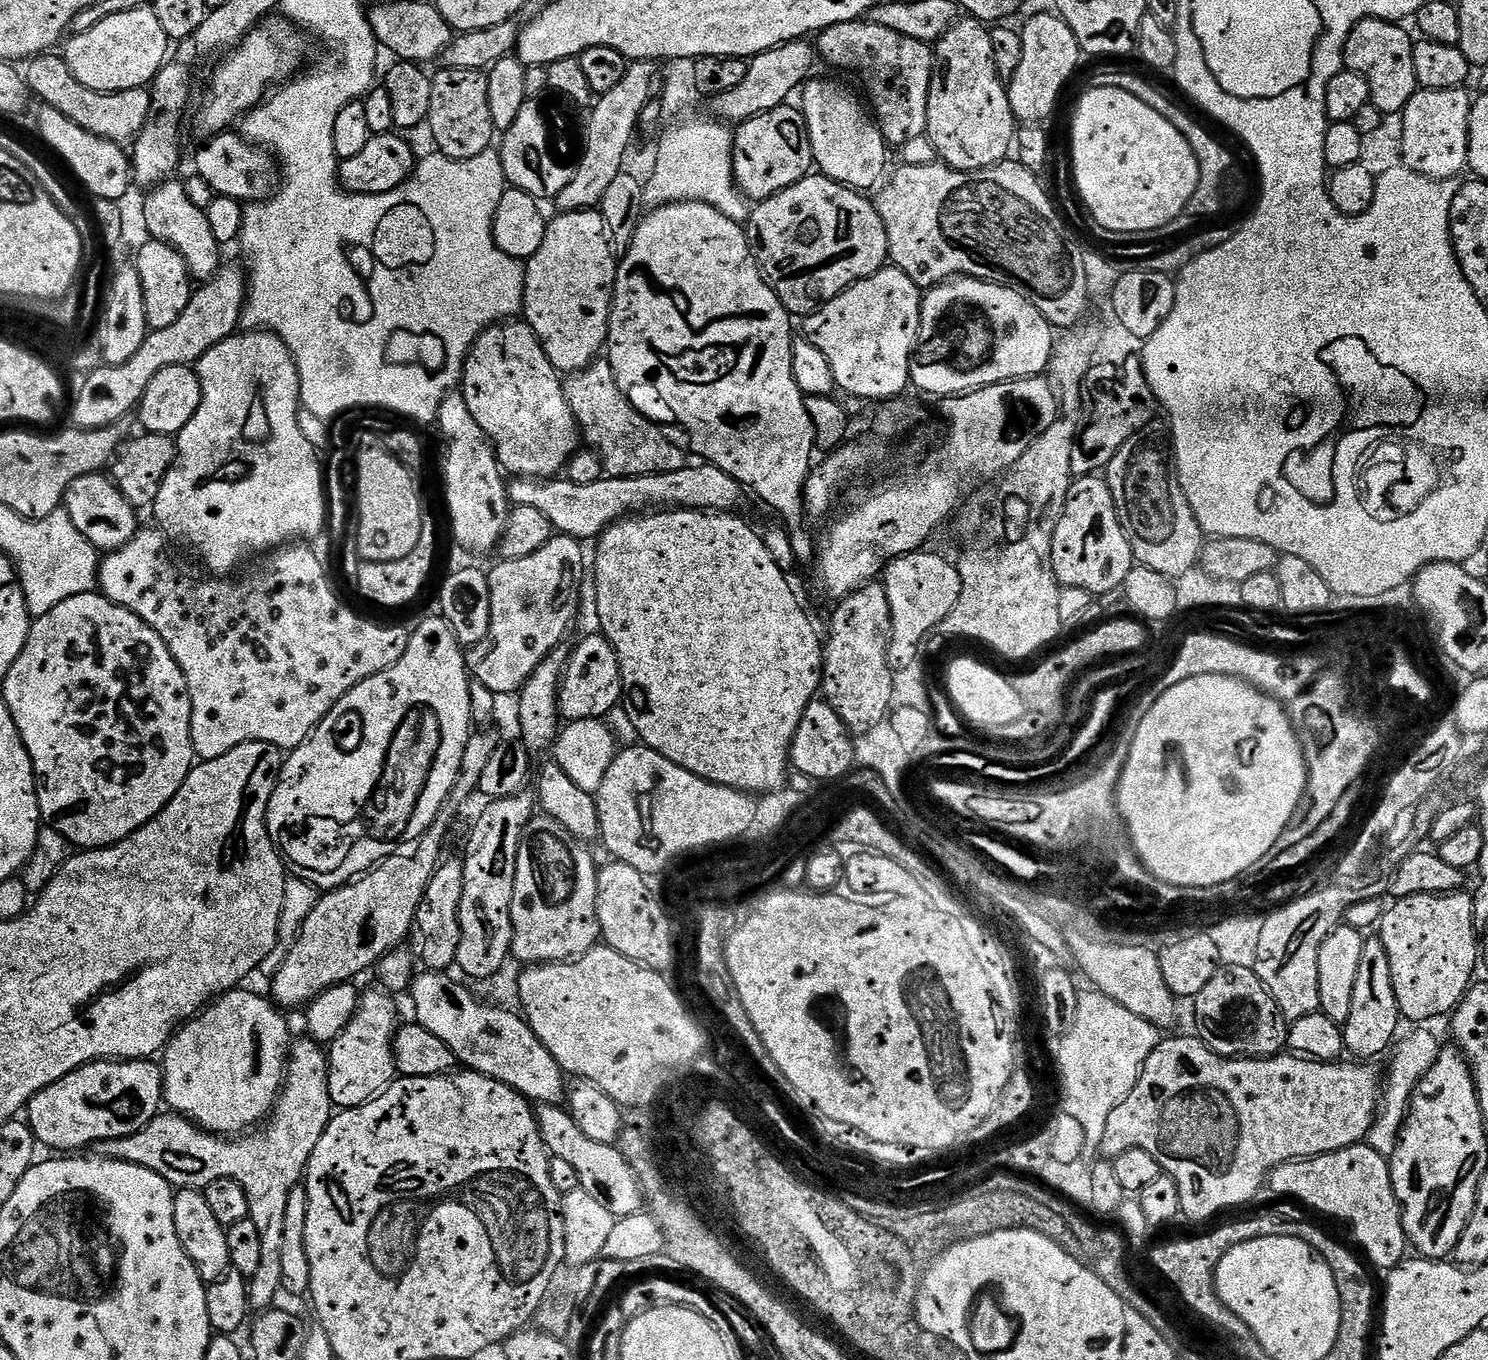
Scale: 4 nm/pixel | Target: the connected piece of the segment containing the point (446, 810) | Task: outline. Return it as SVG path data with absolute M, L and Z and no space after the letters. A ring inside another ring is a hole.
M474 734L466 742L462 766L448 801L438 810L438 818L414 842L406 842L393 856L381 860L375 868L347 883L343 888L328 890L319 897L309 917L300 928L296 941L276 975L271 977L270 996L281 1009L300 1008L312 1003L327 988L355 981L367 968L375 969L382 957L399 949L413 931L418 906L426 886L442 863L440 851L444 839L460 812L460 807L477 795L482 773L494 754L497 737Z

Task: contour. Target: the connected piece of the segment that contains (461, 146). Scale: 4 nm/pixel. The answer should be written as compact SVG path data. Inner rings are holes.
M441 67L439 71L440 73L432 76L430 114L426 121L426 128L432 131L432 140L436 143L435 151L451 160L469 160L478 154L489 151L493 147L494 129L490 118L490 86L487 71L445 67Z

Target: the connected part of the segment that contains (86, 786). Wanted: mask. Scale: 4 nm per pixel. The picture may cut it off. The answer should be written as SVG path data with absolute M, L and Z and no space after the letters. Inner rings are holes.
M93 590L78 594L74 598L66 598L66 602L58 602L58 606L50 610L50 614L35 617L28 632L26 646L22 654L18 654L14 666L10 666L10 674L6 674L2 688L2 698L32 759L32 772L36 775L36 793L40 803L40 819L47 827L58 830L58 834L62 834L77 849L109 848L137 832L172 801L174 794L178 794L184 779L190 775L197 763L198 757L192 745L192 699L184 671L170 654L166 642L162 642L162 638L152 627L122 605L110 602L99 591Z

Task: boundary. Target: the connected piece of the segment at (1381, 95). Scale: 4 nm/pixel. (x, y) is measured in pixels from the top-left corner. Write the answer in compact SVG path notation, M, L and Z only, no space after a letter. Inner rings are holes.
M1363 20L1354 26L1350 38L1344 47L1344 68L1354 74L1362 74L1366 78L1366 86L1370 86L1370 98L1372 104L1385 117L1403 113L1404 108L1410 102L1410 98L1418 91L1416 75L1414 74L1414 50L1413 37L1408 37L1408 32L1399 23L1390 20Z

